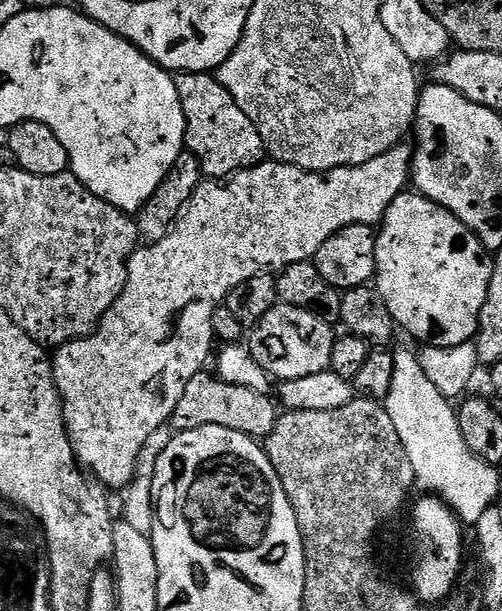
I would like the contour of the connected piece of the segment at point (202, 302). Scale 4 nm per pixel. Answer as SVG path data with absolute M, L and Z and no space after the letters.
M400 144L381 156L373 156L373 160L369 160L360 166L346 166L345 168L322 172L302 170L284 162L264 160L257 166L249 167L248 170L238 170L236 174L232 174L229 178L200 182L197 192L193 192L189 204L183 209L182 216L169 232L169 236L165 236L165 240L160 242L140 245L135 253L131 255L127 262L125 288L119 299L113 304L113 308L109 308L109 312L105 312L105 316L95 327L94 334L73 340L54 351L51 367L55 377L55 387L59 393L59 398L63 401L63 422L67 426L67 435L75 453L75 460L80 467L108 491L114 492L116 490L116 492L119 492L130 486L131 481L137 476L138 470L135 469L139 466L139 457L142 456L147 441L162 426L166 427L170 423L173 408L177 408L177 400L181 400L181 395L189 385L189 380L193 380L193 376L200 374L206 367L203 365L206 364L207 357L211 354L211 342L216 341L213 332L213 312L220 310L226 303L229 292L233 288L237 288L237 284L245 284L245 280L249 280L258 274L270 274L282 270L284 266L289 264L312 261L317 248L321 248L321 244L325 244L325 240L329 240L329 236L341 232L341 228L349 228L350 226L374 227L376 224L382 223L389 204L393 204L393 200L397 200L397 196L408 189L411 182L412 157L412 147L407 144Z

